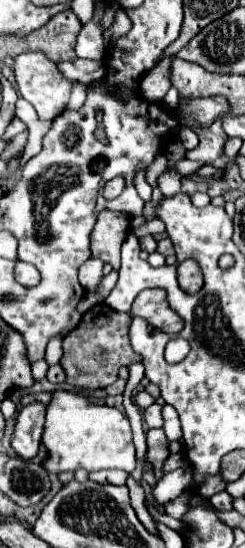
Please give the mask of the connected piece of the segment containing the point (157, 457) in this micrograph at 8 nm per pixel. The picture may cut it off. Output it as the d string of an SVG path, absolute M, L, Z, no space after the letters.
M147 430L147 460L155 466L155 470L161 470L165 458L169 456L167 450L167 438L163 430Z

